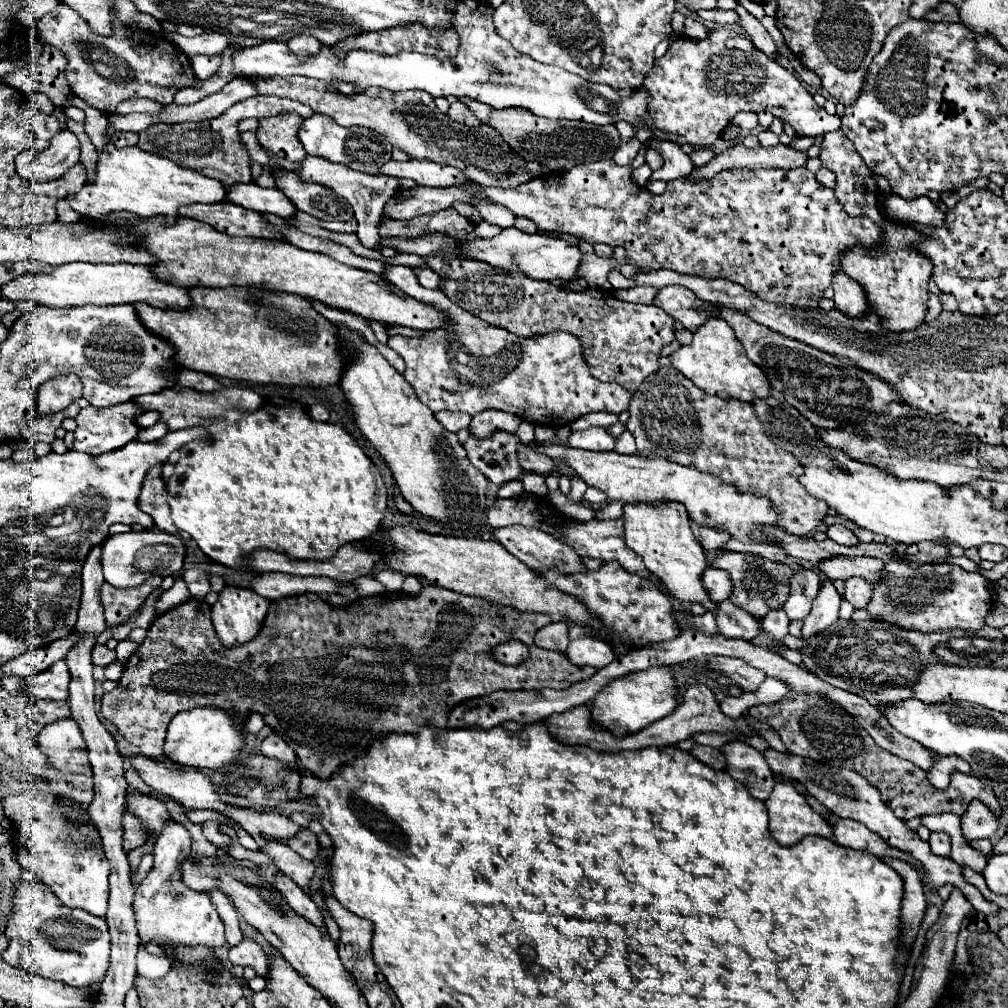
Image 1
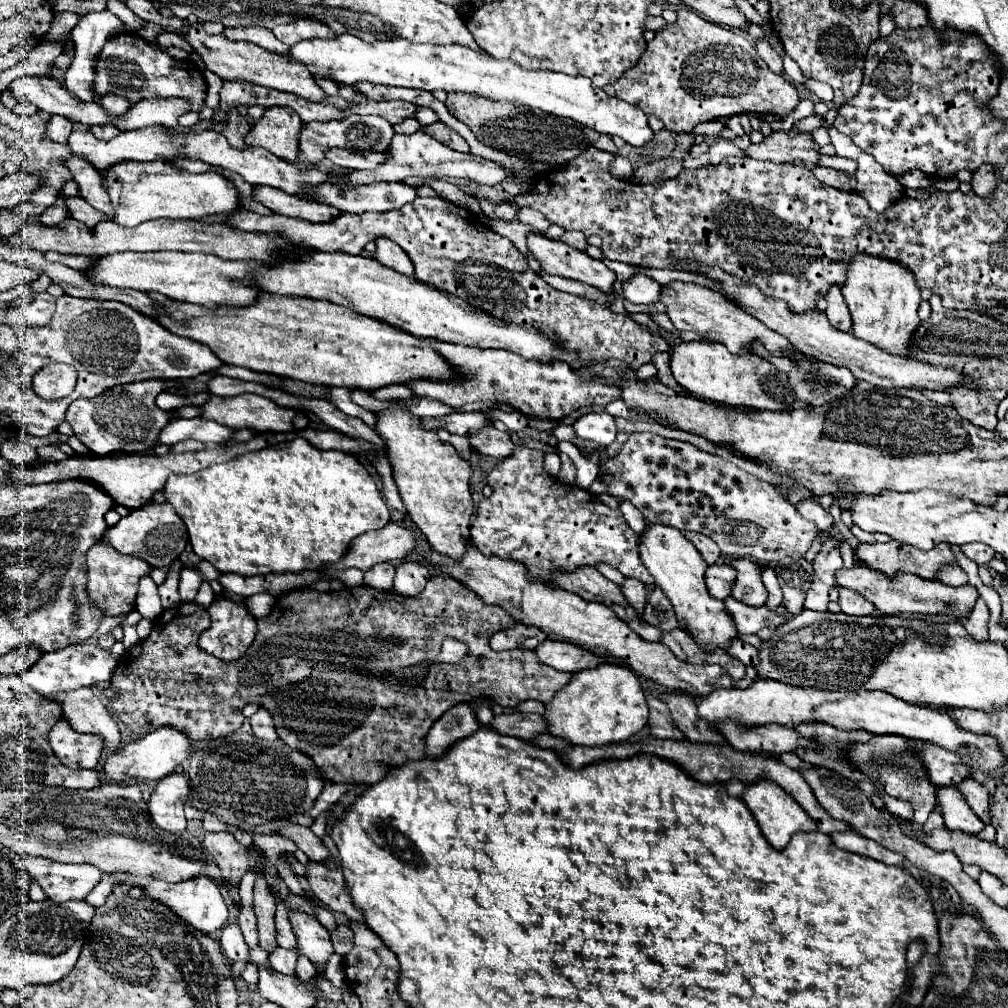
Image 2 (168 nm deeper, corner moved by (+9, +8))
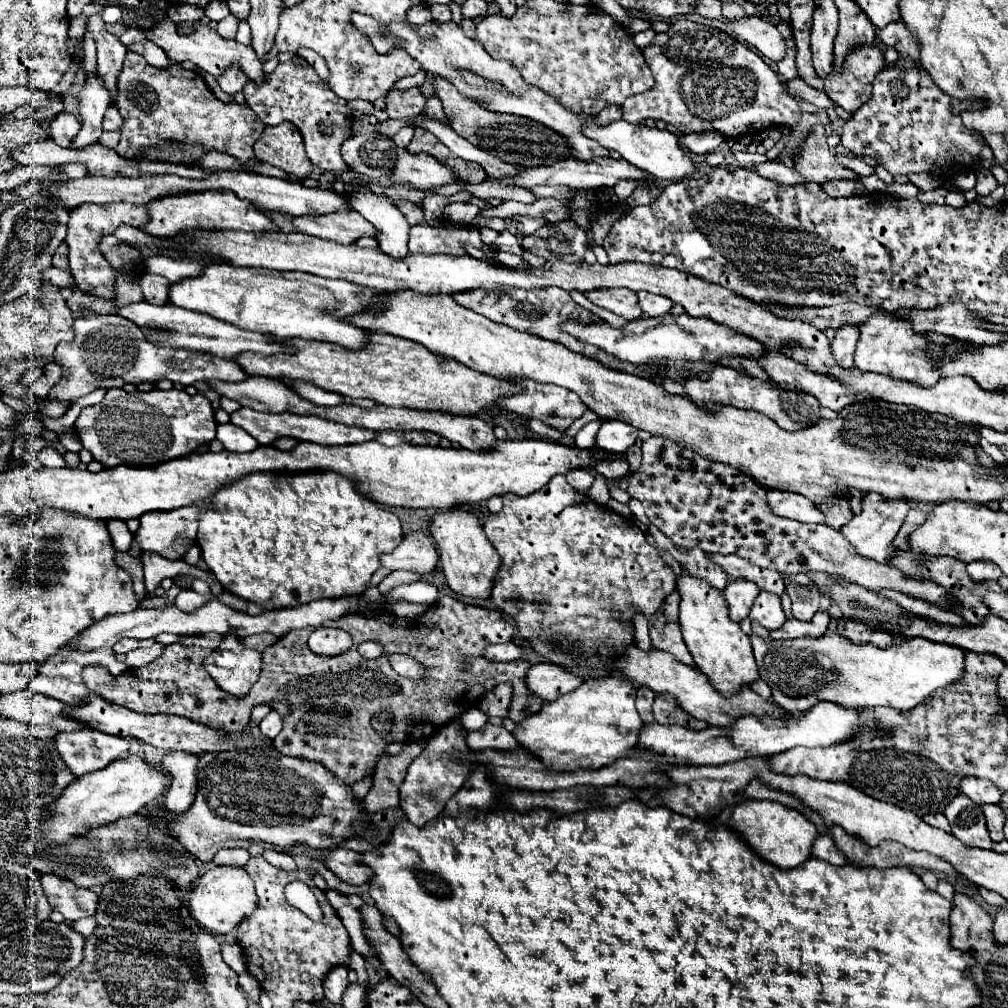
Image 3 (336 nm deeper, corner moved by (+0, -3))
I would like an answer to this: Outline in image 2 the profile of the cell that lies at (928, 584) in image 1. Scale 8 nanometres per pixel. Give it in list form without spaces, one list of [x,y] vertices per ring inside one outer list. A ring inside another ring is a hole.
[[[950,562],[938,572],[936,580],[946,586],[964,586],[964,584],[968,584],[968,574],[960,568],[958,562]]]

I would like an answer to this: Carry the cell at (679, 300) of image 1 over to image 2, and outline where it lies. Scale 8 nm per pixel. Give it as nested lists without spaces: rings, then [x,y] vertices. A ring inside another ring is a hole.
[[[672,282],[662,288],[660,302],[666,306],[666,314],[678,330],[692,330],[712,342],[726,344],[726,348],[730,352],[738,352],[738,348],[750,348],[752,340],[756,340],[756,338],[762,340],[766,344],[766,348],[770,348],[770,352],[778,352],[778,354],[784,354],[784,350],[796,352],[796,348],[784,336],[766,328],[754,316],[748,316],[746,312],[742,312],[742,308],[738,308],[736,304],[730,304],[730,300],[724,298],[720,292],[714,292],[706,286]]]

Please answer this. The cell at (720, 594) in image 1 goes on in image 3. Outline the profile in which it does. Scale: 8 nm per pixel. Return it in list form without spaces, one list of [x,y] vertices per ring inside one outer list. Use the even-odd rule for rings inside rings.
[[[741,579],[729,581],[725,591],[723,591],[725,601],[729,605],[729,617],[735,619],[737,623],[747,619],[751,605],[753,605],[755,597],[759,595],[759,591],[761,589],[755,587],[755,583],[747,583],[747,581],[741,581]]]

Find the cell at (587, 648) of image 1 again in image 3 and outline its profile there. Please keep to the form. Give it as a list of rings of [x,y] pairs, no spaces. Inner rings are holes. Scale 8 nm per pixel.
[[[549,663],[531,665],[525,679],[527,679],[527,689],[531,691],[531,695],[547,703],[577,689],[583,683],[583,679],[575,679],[573,675],[567,675],[561,667],[553,667]]]

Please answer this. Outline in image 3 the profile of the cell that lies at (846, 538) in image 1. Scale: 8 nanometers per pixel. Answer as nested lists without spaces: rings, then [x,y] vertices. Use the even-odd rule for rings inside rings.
[[[767,489],[767,503],[773,515],[795,519],[799,523],[825,523],[825,515],[803,495]]]

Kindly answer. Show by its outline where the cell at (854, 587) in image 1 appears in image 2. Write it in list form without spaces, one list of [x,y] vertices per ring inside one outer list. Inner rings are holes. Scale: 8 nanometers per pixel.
[[[840,588],[838,604],[842,606],[844,614],[854,614],[854,616],[868,616],[874,610],[874,604],[870,604],[860,592],[854,592],[850,588]]]

